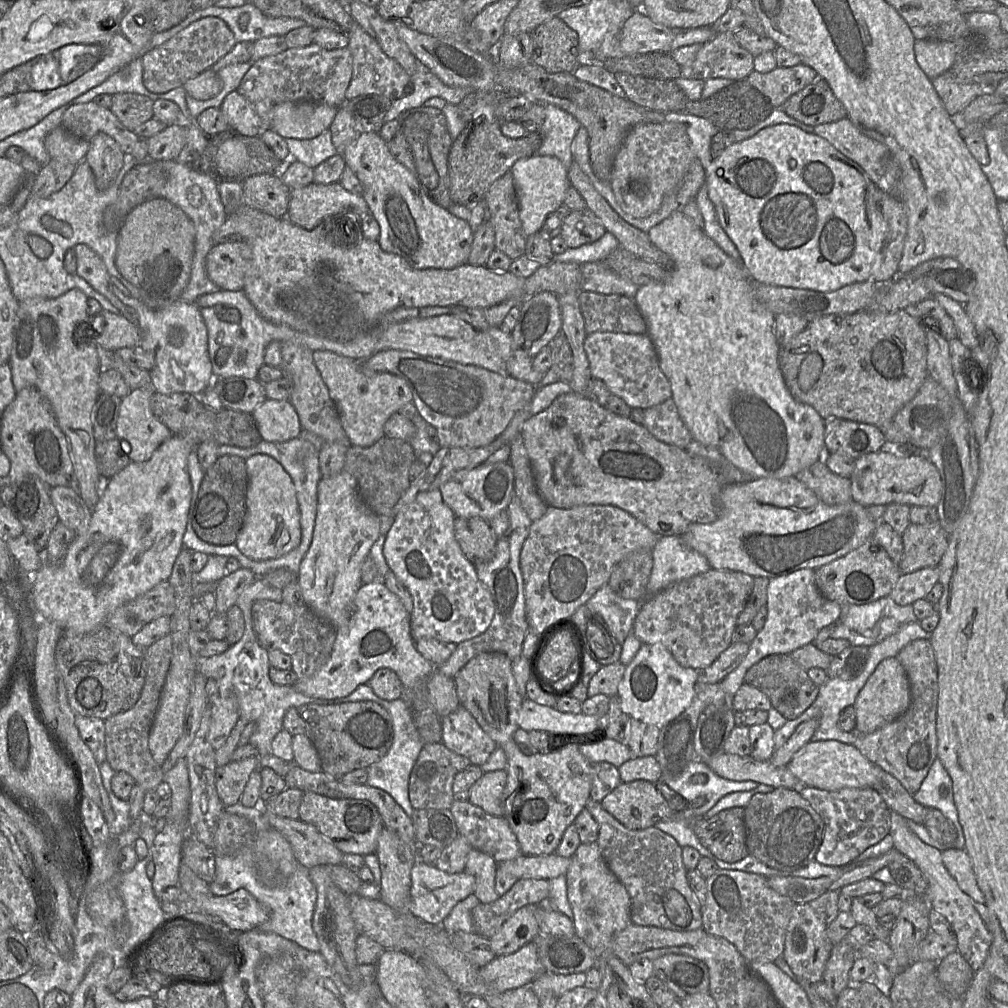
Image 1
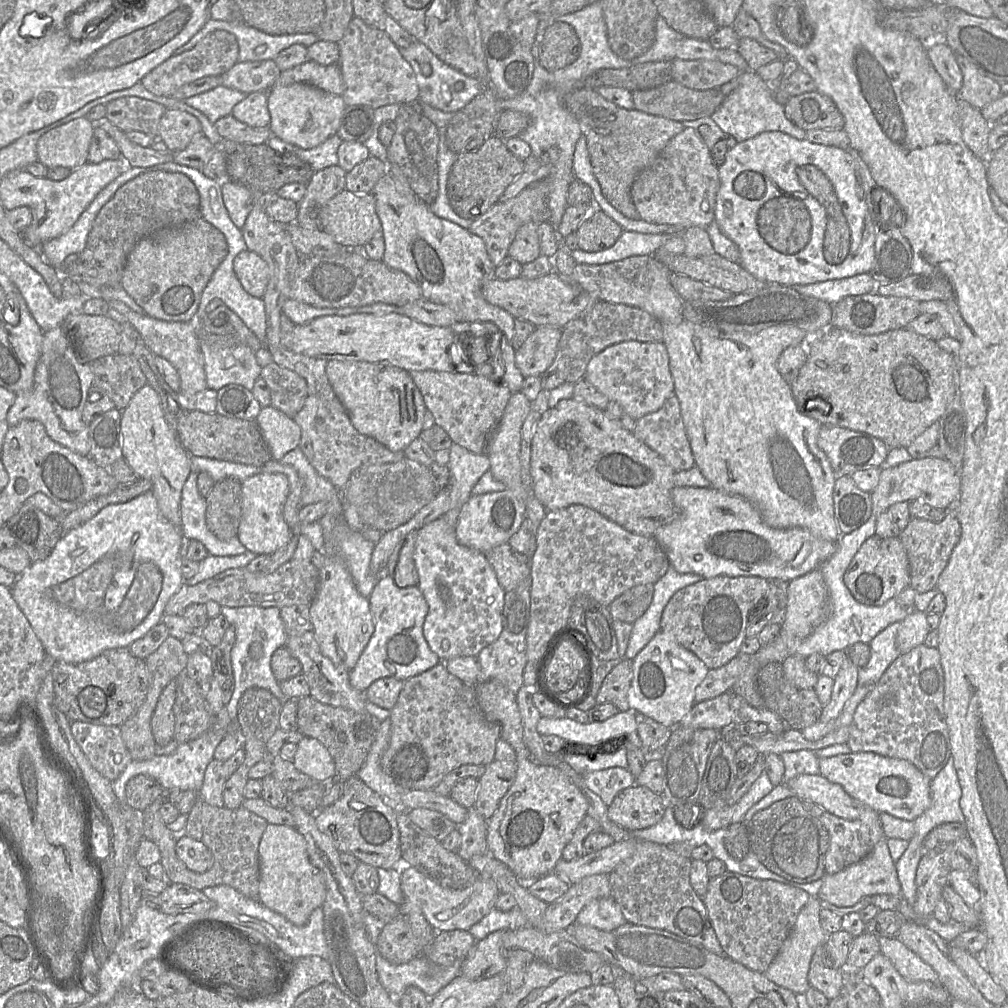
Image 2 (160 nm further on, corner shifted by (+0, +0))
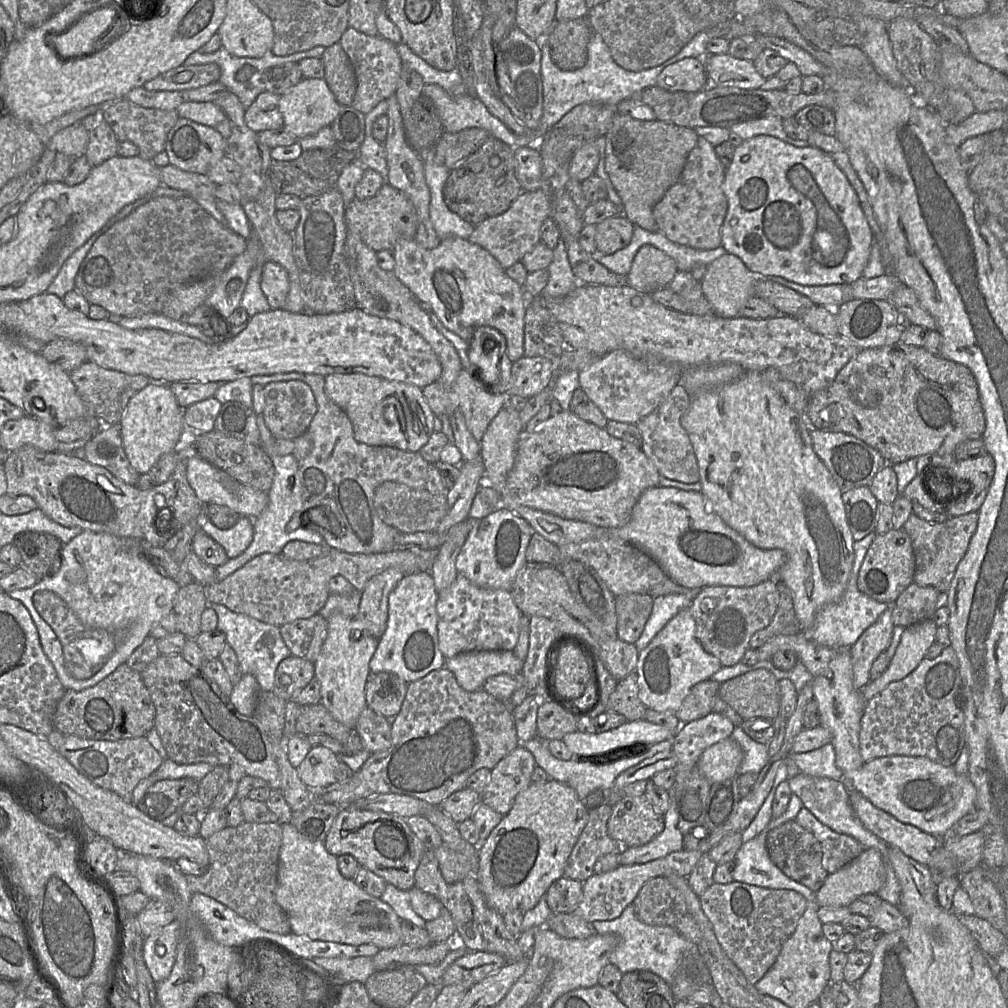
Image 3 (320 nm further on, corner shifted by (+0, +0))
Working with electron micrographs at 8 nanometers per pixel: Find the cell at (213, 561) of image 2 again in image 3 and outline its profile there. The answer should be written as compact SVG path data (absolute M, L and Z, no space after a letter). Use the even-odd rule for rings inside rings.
M257 414L257 425L261 438L261 446L271 458L274 465L274 479L268 492L268 503L261 514L254 519L253 539L248 548L238 557L229 559L225 564L216 567L215 574L218 581L225 579L236 570L244 566L253 558L264 554L280 554L283 547L290 541L303 541L318 545L326 544L318 532L306 528L302 522L302 487L299 476L299 462L292 455L275 454L275 438L267 428L263 415Z

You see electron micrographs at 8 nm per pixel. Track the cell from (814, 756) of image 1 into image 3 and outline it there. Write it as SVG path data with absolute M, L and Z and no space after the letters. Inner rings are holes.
M894 755L875 758L853 773L850 785L851 789L900 822L911 824L936 837L942 837L963 816L976 810L977 791L968 774L958 774L953 766L943 766L926 757Z

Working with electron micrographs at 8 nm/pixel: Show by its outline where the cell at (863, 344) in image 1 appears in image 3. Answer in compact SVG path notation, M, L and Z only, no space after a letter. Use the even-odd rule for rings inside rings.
M898 341L889 346L860 349L859 352L838 372L834 381L824 390L812 394L807 403L806 420L811 429L828 432L843 432L855 436L873 447L884 457L887 464L894 465L921 455L938 453L952 454L961 442L981 439L985 430L985 416L980 402L978 385L972 372L964 365L945 359L939 354L928 352L923 346L907 345Z

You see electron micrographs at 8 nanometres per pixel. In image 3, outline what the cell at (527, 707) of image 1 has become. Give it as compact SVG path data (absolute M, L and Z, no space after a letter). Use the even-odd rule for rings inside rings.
M646 720L627 721L618 728L602 733L575 731L562 741L574 754L574 759L594 758L640 745L651 745L673 740L675 733L661 725Z

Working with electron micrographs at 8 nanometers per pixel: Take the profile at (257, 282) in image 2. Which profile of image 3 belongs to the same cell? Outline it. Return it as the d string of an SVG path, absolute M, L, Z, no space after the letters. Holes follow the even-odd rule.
M267 260L262 265L261 289L271 309L283 309L289 292L288 272L280 264Z

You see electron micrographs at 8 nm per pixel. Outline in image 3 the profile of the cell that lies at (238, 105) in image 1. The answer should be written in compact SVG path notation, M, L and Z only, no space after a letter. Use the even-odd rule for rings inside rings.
M265 90L245 110L245 121L253 131L282 128L284 121L279 109L280 95Z

